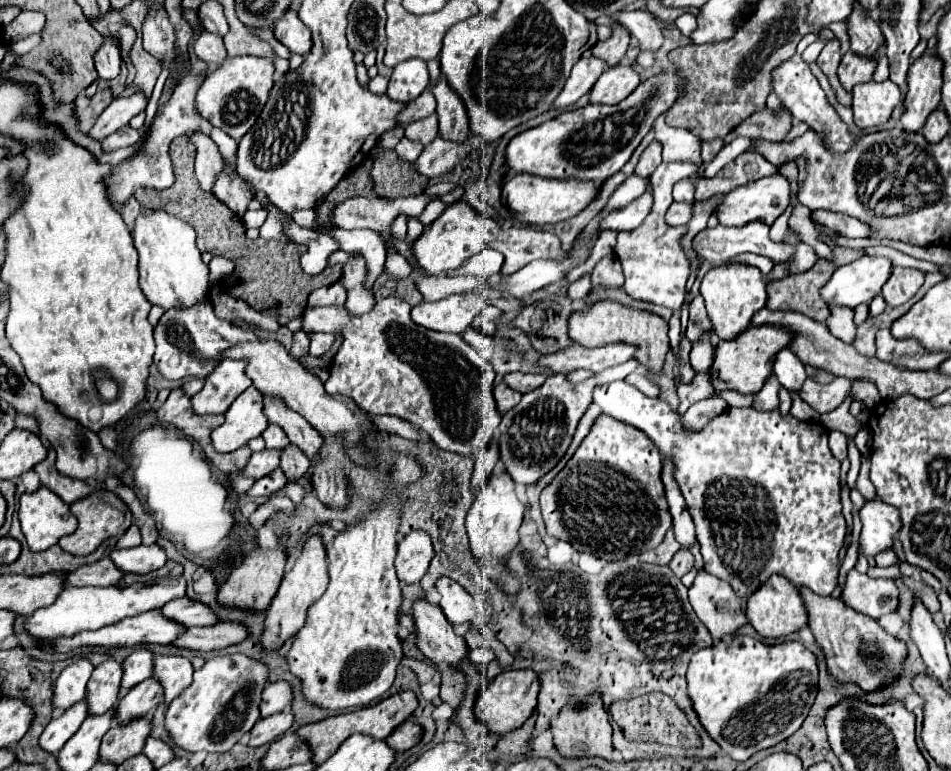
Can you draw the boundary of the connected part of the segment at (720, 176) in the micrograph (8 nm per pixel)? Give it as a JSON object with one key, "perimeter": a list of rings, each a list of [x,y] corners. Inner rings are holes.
{"perimeter":[[[743,153],[729,165],[725,165],[713,179],[697,179],[695,181],[695,201],[707,201],[713,195],[729,193],[735,187],[747,185],[761,177],[769,177],[777,171],[763,155],[759,153]]]}

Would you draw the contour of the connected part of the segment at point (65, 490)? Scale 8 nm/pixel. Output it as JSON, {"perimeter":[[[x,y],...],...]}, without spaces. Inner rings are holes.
{"perimeter":[[[49,449],[49,455],[45,461],[41,461],[39,465],[35,465],[37,475],[41,477],[41,483],[51,489],[55,495],[59,495],[65,503],[75,503],[79,499],[85,499],[87,495],[93,493],[93,487],[89,487],[85,481],[79,479],[69,479],[57,473],[55,469],[55,449]]]}

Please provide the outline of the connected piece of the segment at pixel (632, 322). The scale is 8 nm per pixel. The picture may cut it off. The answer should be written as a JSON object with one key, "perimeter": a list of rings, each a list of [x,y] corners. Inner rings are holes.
{"perimeter":[[[601,301],[589,307],[587,313],[571,313],[569,317],[569,337],[579,343],[581,347],[595,349],[609,343],[627,343],[635,345],[637,351],[633,355],[635,361],[639,361],[645,369],[653,373],[661,373],[665,355],[669,351],[669,337],[667,337],[667,321],[649,313],[649,311],[637,311],[623,307],[615,301]]]}

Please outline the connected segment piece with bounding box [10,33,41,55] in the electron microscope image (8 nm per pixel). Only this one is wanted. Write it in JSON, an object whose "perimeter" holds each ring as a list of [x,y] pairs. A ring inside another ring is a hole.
{"perimeter":[[[33,34],[29,37],[20,40],[10,46],[10,48],[15,51],[18,55],[23,55],[29,52],[31,49],[36,47],[41,42],[41,34]]]}

